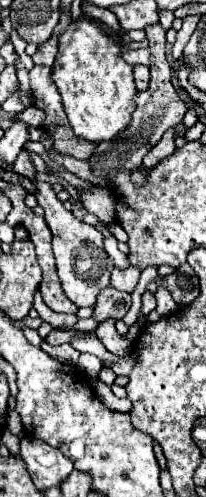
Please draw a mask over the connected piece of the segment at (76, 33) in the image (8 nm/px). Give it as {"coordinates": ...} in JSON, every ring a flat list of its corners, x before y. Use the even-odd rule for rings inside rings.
{"coordinates":[[80,18,78,22,70,24,58,38,58,54,56,54,56,62,52,68,52,80,58,86,58,92,62,96,62,104,68,116,68,122,74,130,74,134,78,138,84,138,88,142,104,142,104,140,112,140,114,136,118,136,132,120,132,112,136,108,134,96,136,96,136,86,134,86,134,74,132,74,132,66,126,64,120,58,120,46,106,36,92,20,88,18]]}

